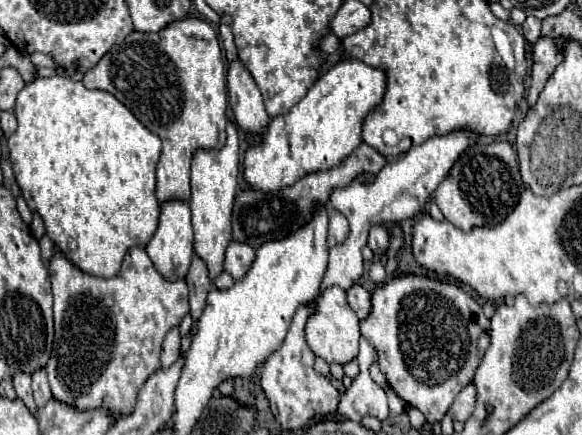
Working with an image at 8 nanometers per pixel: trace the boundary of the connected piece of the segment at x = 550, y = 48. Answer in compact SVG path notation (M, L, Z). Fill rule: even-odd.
M540 37L532 47L532 73L530 73L530 89L526 95L528 105L532 107L538 99L542 87L546 85L548 77L554 73L554 69L564 61L566 43L562 47L554 45L552 37Z

